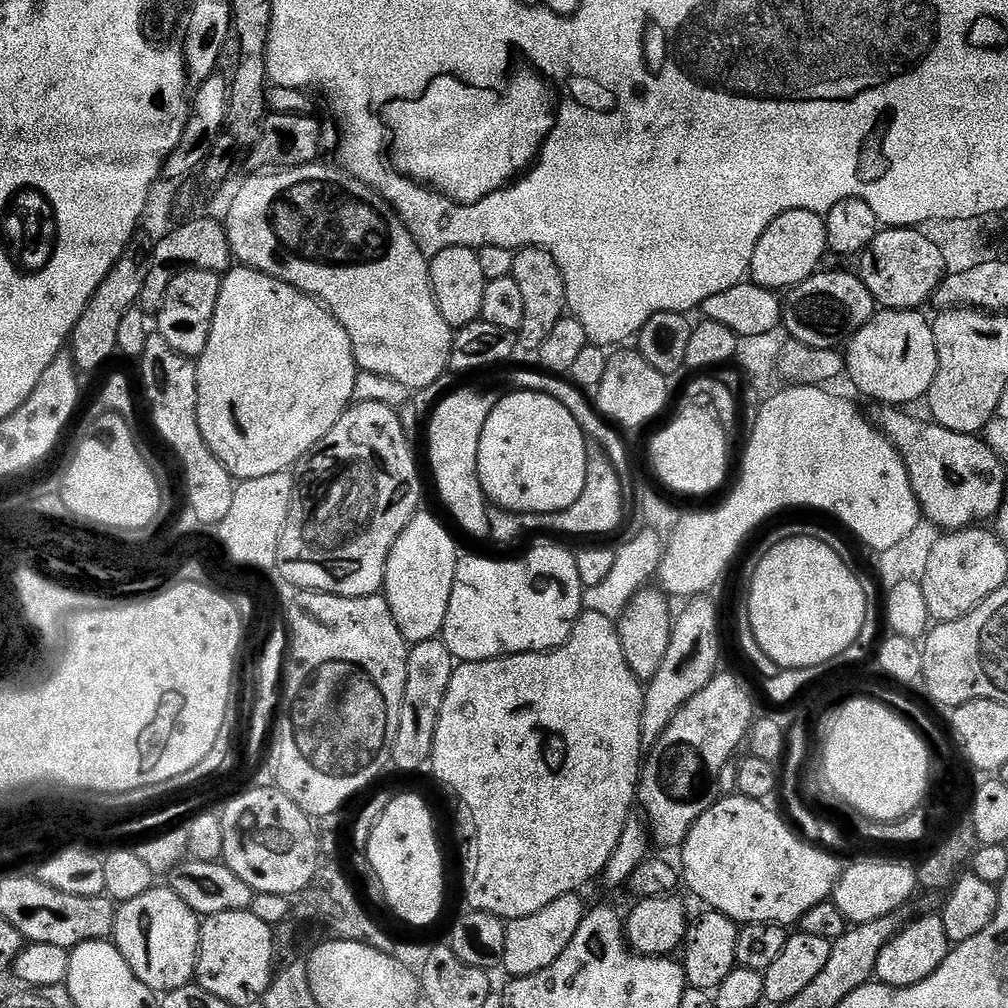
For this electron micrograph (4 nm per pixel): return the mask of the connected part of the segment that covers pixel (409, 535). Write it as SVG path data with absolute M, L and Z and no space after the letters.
M427 510L417 512L406 530L402 530L398 542L394 542L386 562L382 595L409 645L435 640L443 633L457 559L458 551L451 534L444 529L443 522Z

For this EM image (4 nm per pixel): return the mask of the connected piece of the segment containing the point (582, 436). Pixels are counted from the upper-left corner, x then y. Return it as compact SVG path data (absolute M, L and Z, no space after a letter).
M512 390L509 396L500 396L492 412L486 418L486 426L482 426L482 438L478 442L478 478L485 496L497 509L527 514L529 516L544 516L565 512L578 498L582 498L582 486L586 486L588 473L588 457L590 455L589 437L582 426L566 410L558 398L550 398L545 392L530 392L527 390Z

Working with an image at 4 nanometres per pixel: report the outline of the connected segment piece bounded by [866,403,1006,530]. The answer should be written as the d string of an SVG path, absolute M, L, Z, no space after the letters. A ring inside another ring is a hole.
M873 403L871 407L867 409L866 415L872 427L898 450L927 523L929 520L944 528L940 530L959 530L991 521L995 517L1000 511L1000 501L1006 496L1006 464L999 460L979 435L967 436L946 430L941 424L911 416L908 413L911 411L900 406Z

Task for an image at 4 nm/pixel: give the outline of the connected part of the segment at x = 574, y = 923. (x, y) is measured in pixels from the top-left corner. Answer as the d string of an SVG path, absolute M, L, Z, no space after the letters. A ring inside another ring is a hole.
M571 892L550 906L542 906L538 914L530 914L526 918L507 921L506 950L502 961L503 971L509 972L509 977L529 976L546 970L546 966L554 966L558 957L570 942L574 942L574 934L578 934L578 926L582 926L586 915L583 895Z

